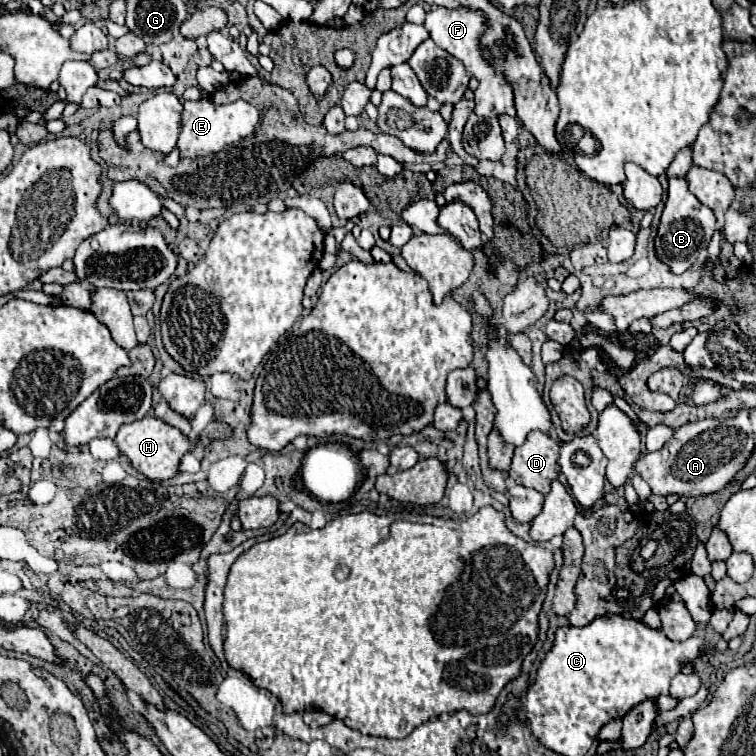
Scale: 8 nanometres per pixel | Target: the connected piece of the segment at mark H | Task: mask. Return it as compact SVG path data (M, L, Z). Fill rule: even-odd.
M145 415L143 419L123 425L117 431L115 437L115 445L119 447L121 455L125 455L129 459L129 463L133 465L135 471L139 471L141 475L145 475L151 481L167 481L171 477L175 477L179 473L179 461L181 457L193 449L195 445L175 427L163 423L161 419L155 419L153 415Z

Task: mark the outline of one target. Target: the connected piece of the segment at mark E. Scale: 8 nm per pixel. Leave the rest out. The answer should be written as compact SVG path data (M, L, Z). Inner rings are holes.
M209 99L185 101L181 113L181 133L177 139L177 149L181 159L199 159L219 153L231 143L249 137L259 123L259 109L247 101L235 101L229 105L215 105Z

